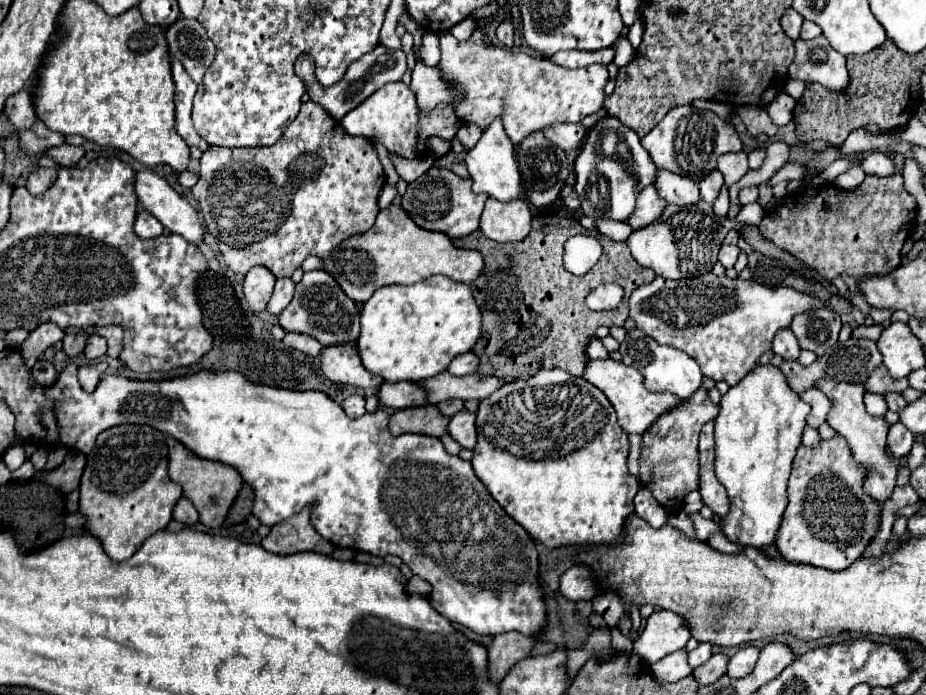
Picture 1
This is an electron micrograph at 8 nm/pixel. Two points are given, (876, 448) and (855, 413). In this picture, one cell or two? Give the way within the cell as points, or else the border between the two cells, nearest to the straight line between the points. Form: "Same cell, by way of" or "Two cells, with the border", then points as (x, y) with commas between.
Same cell, by way of (859, 433)

